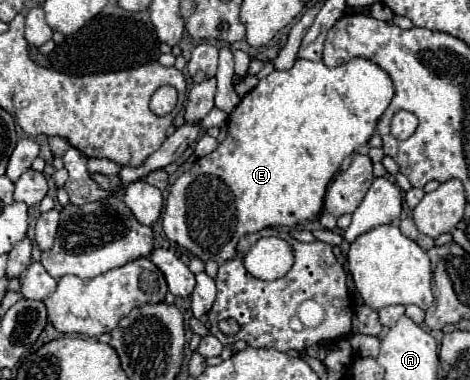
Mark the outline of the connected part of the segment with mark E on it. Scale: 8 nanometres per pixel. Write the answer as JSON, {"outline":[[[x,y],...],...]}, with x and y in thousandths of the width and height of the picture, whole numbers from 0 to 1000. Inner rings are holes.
{"outline":[[[751,153],[713,179],[696,179],[687,163],[628,158],[623,179],[577,189],[487,300],[483,363],[466,389],[423,416],[406,447],[372,474],[351,532],[347,611],[432,689],[479,689],[500,674],[500,642],[521,616],[568,595],[632,595],[679,568],[691,495],[721,453],[730,416],[785,374],[836,253],[840,232],[828,195],[781,153]]]}

